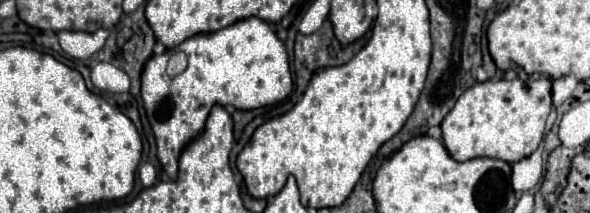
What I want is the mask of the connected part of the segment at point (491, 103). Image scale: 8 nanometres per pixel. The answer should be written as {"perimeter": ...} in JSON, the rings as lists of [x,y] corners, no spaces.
{"perimeter":[[[503,74],[498,81],[475,83],[461,95],[461,101],[457,101],[457,105],[453,107],[453,113],[449,113],[449,117],[445,117],[445,121],[441,123],[441,129],[443,129],[441,139],[449,155],[459,163],[475,159],[475,157],[493,157],[507,163],[515,163],[529,157],[539,147],[545,135],[549,113],[551,113],[551,81],[547,77],[535,75],[526,81],[521,81],[517,75],[513,80],[506,80]]]}

